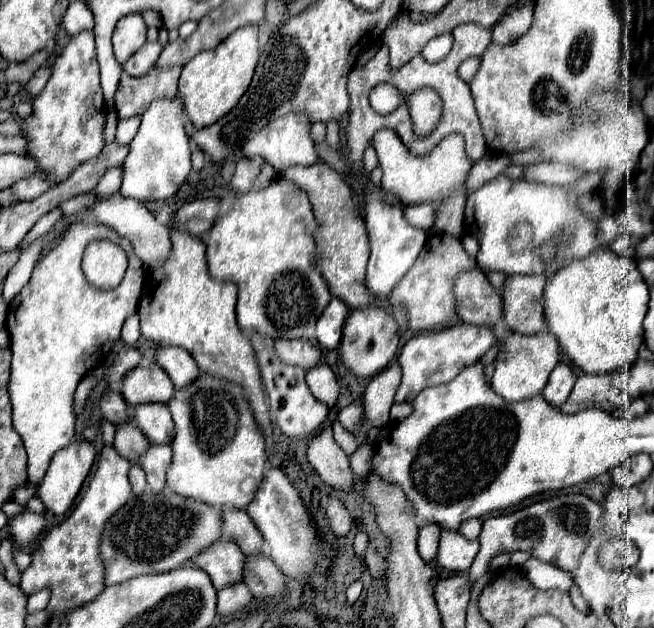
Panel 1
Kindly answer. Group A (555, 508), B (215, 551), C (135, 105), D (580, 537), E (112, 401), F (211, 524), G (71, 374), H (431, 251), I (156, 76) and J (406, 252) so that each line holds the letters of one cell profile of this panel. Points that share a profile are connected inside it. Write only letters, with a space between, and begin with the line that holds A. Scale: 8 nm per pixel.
A D
B
C I
E
F
G
H
J

